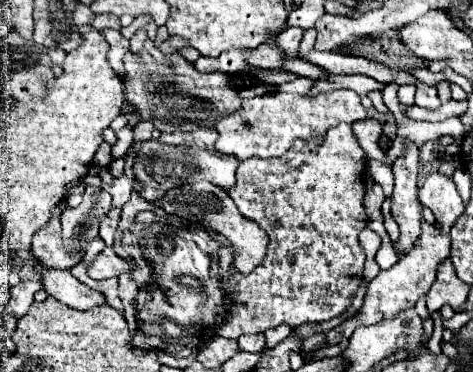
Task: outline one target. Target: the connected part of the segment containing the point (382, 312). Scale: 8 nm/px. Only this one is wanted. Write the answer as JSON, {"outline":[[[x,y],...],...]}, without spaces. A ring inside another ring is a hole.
{"outline":[[[422,221],[422,235],[420,235],[418,247],[414,247],[410,253],[400,257],[400,261],[392,269],[380,271],[372,279],[372,285],[368,285],[362,309],[354,317],[346,319],[342,325],[330,331],[324,331],[326,345],[338,345],[342,339],[350,339],[358,325],[374,325],[374,323],[380,323],[382,319],[394,317],[398,311],[406,311],[414,307],[418,297],[426,295],[426,291],[432,287],[438,265],[448,257],[450,257],[450,235],[440,235],[440,231],[434,225],[428,225],[426,221]]]}

